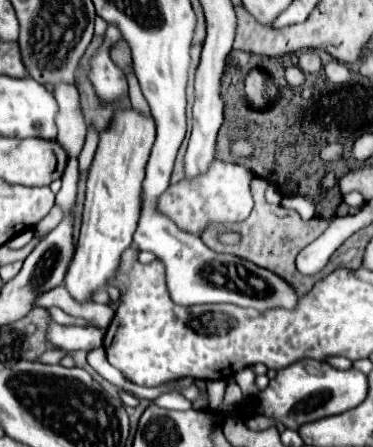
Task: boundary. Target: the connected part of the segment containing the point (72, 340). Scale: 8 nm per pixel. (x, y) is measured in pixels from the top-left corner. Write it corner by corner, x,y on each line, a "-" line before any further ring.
51,324
47,340
55,346
77,346
77,350
93,350
103,344
103,332
93,326
61,326

